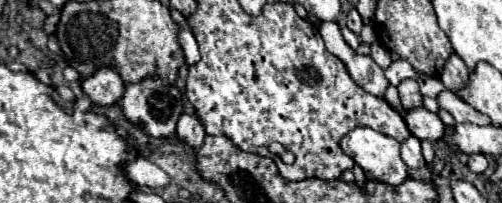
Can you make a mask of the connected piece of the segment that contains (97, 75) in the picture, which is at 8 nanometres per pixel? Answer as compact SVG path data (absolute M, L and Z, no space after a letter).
M100 66L92 76L84 78L80 82L84 94L98 106L108 106L114 104L122 98L124 92L124 82L122 76L106 66Z

